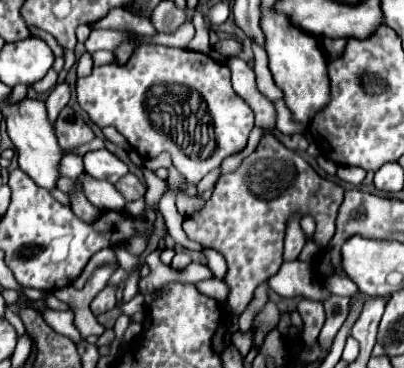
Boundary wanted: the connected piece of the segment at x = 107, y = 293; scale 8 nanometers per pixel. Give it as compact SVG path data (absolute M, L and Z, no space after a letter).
M107 285L93 301L91 301L91 311L95 315L103 313L103 311L109 311L117 305L117 287L115 285Z

